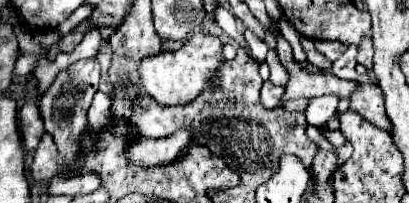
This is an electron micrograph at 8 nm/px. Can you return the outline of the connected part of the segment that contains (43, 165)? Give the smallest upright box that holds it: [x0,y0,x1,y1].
[30,134,58,180]

